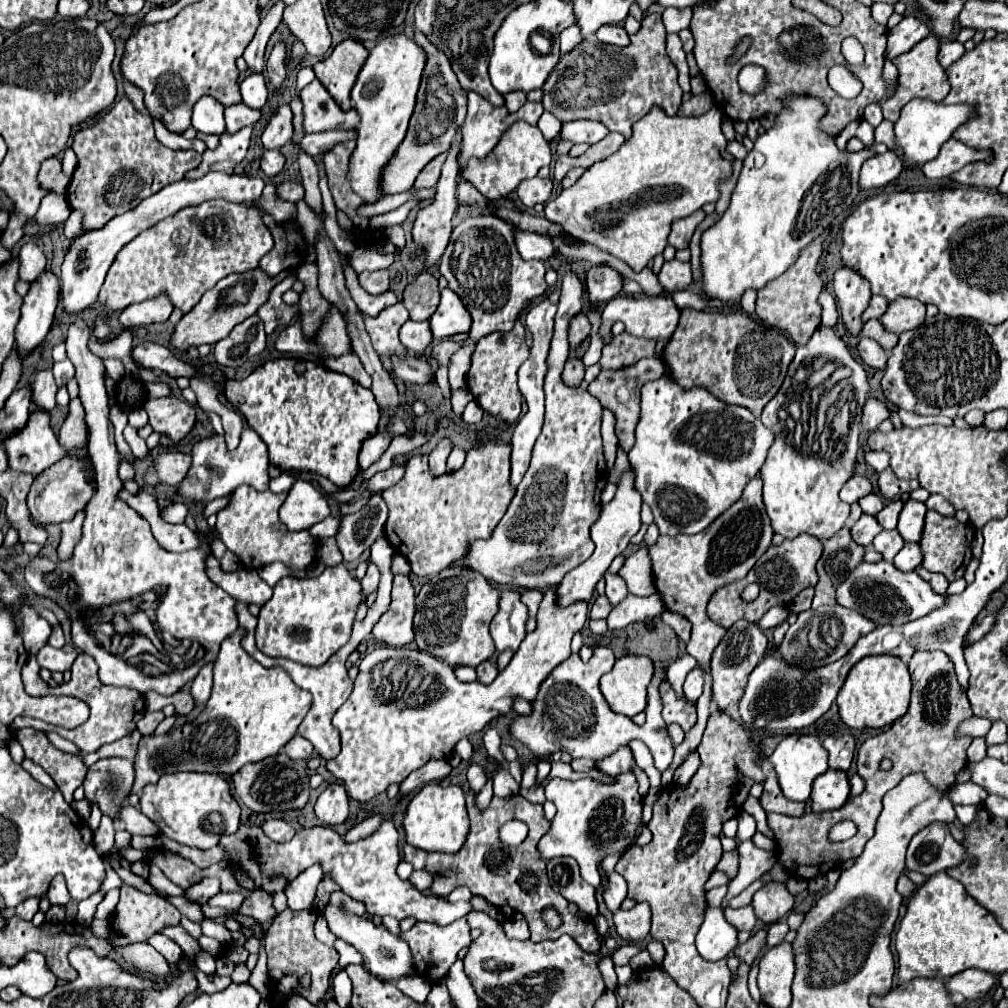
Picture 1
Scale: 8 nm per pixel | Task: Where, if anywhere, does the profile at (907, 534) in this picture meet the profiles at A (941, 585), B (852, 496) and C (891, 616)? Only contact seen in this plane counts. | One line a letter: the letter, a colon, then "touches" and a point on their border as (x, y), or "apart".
A: apart
B: apart
C: apart

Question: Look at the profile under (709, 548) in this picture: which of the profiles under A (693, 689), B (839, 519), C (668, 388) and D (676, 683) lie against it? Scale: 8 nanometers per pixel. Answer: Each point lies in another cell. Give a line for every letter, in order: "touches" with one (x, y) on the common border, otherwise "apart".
A: touches (703, 669)
B: touches (764, 504)
C: touches (716, 518)
D: touches (693, 657)

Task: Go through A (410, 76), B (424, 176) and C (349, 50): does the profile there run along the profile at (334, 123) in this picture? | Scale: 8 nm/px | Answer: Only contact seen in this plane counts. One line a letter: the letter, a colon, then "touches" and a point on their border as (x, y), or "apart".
A: touches (357, 116)
B: apart
C: touches (332, 96)

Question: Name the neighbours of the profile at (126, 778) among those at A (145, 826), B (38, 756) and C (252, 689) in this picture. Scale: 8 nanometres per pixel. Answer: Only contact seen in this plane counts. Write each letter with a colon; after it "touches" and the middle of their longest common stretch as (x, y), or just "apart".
A: touches (118, 810)
B: touches (84, 777)
C: touches (134, 776)

